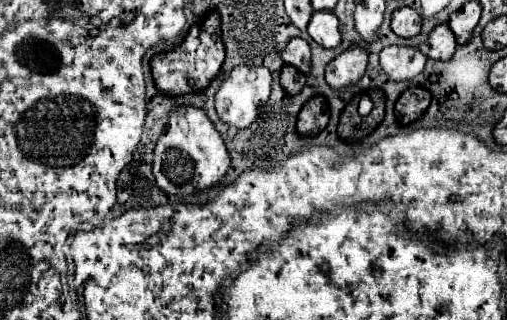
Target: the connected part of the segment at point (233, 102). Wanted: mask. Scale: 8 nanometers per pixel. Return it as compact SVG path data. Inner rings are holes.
M237 65L215 93L215 109L225 123L243 129L255 121L259 105L269 99L269 93L271 71L267 67Z

